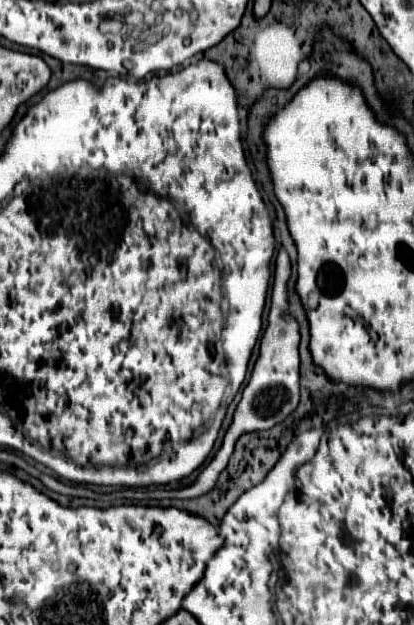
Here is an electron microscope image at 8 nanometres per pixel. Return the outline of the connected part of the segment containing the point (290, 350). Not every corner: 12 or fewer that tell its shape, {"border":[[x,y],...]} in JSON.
{"border":[[280,248],[268,326],[220,450],[192,486],[212,488],[242,432],[280,424],[300,400],[298,322],[286,318],[290,259]]}

